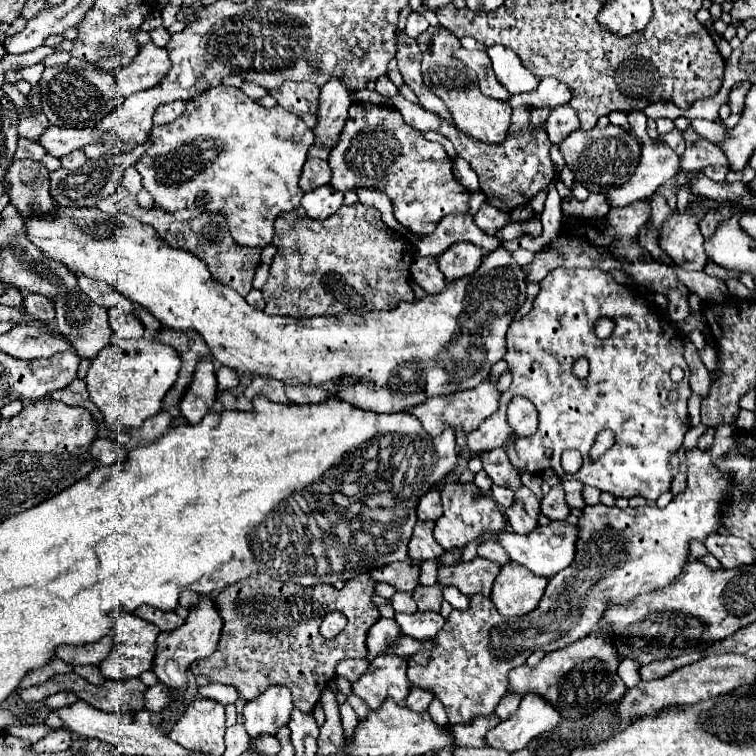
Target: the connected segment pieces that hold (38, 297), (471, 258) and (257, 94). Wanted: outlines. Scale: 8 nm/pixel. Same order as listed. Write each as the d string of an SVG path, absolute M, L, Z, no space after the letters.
M25 294L23 306L37 320L43 320L43 322L53 322L55 320L55 306L43 294Z
M461 242L457 246L451 246L449 250L445 250L445 254L441 254L441 258L437 258L439 270L445 274L447 280L471 276L477 266L480 266L483 254L481 248L469 242Z
M243 82L241 92L243 92L245 96L253 98L253 100L257 100L257 98L261 98L261 96L265 96L265 94L267 94L267 90L265 90L265 88L261 88L261 86L253 84L253 82Z

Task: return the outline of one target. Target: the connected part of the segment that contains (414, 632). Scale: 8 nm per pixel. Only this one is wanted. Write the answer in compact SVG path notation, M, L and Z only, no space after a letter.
M415 612L415 614L395 614L395 622L401 628L401 634L415 640L433 638L445 624L445 618L439 612Z

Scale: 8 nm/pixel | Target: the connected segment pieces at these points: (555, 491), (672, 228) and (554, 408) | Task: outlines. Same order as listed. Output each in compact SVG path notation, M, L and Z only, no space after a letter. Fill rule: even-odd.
M561 484L551 488L551 492L541 500L541 512L545 516L549 516L551 520L567 520L571 508L565 502L565 494L563 494Z
M693 198L687 204L683 214L671 214L663 222L663 230L659 234L659 248L669 256L683 270L703 270L705 268L705 250L703 250L703 236L699 236L699 222L709 210L717 210L723 206L737 206L737 202L727 200L707 200L707 198Z
M557 268L557 270L553 270L549 276L545 276L545 278L539 282L539 286L541 286L541 292L539 292L539 296L535 298L533 310L531 310L525 318L515 320L515 322L509 326L509 332L507 332L507 354L505 354L505 362L509 364L509 372L513 374L513 382L511 382L509 390L501 396L497 412L493 412L493 414L479 426L479 430L475 430L473 434L467 436L467 446L469 446L469 450L471 450L471 452L493 450L493 448L501 448L501 446L505 446L509 440L513 440L511 446L505 446L505 452L507 452L511 464L513 464L517 470L527 470L529 474L543 474L547 468L551 468L551 470L555 472L555 476L557 476L559 480L563 480L563 478L565 478L565 472L563 472L563 468L561 468L561 464L559 464L561 452L563 452L565 448L575 448L575 450L579 450L579 452L583 454L583 466L581 466L579 472L571 474L573 480L579 480L581 484L595 486L595 488L599 488L599 490L603 490L603 492L611 492L611 494L617 496L617 498L619 498L619 496L623 496L623 498L633 498L633 496L641 494L641 496L647 498L647 500L657 500L663 492L669 490L671 480L673 480L673 472L669 472L669 468L667 468L669 456L671 456L673 450L677 450L677 448L683 444L683 436L685 436L685 432L687 432L689 426L691 426L691 424L689 424L689 412L687 412L687 400L689 400L689 396L691 396L691 390L689 390L689 378L687 378L687 376L689 376L689 368L687 368L687 362L685 362L685 358L683 358L683 332L681 332L673 322L669 322L669 318L667 318L659 308L655 308L645 296L637 296L637 290L615 282L615 278L613 278L609 272L603 272L603 270L599 270L599 268L573 268L573 270ZM599 318L611 318L611 320L615 322L613 334L611 334L609 338L605 338L605 340L599 340L599 338L595 336L595 322L597 322ZM579 358L587 358L589 364L591 364L591 372L589 372L589 378L587 378L587 380L579 380L579 378L571 372L573 362L579 360ZM673 366L683 368L685 378L683 378L681 382L673 382L673 380L671 380L669 372L671 372ZM671 392L677 392L677 402L671 402L671 400L669 400L669 394L671 394ZM519 394L525 396L527 400L531 400L533 406L537 408L539 426L537 426L537 432L535 432L533 436L515 436L513 428L507 424L507 414L505 414L505 412L507 412L507 404L511 402L513 396L519 396ZM605 428L607 428L607 430L613 430L613 434L615 434L615 444L613 444L605 454L601 454L597 460L593 460L593 458L591 458L591 446L593 446L597 434L599 434L601 430L605 430Z

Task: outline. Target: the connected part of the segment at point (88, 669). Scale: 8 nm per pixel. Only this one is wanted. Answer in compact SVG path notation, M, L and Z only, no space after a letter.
M75 666L73 672L79 674L81 678L85 678L91 684L101 684L105 680L105 676L99 674L99 668L97 666Z

